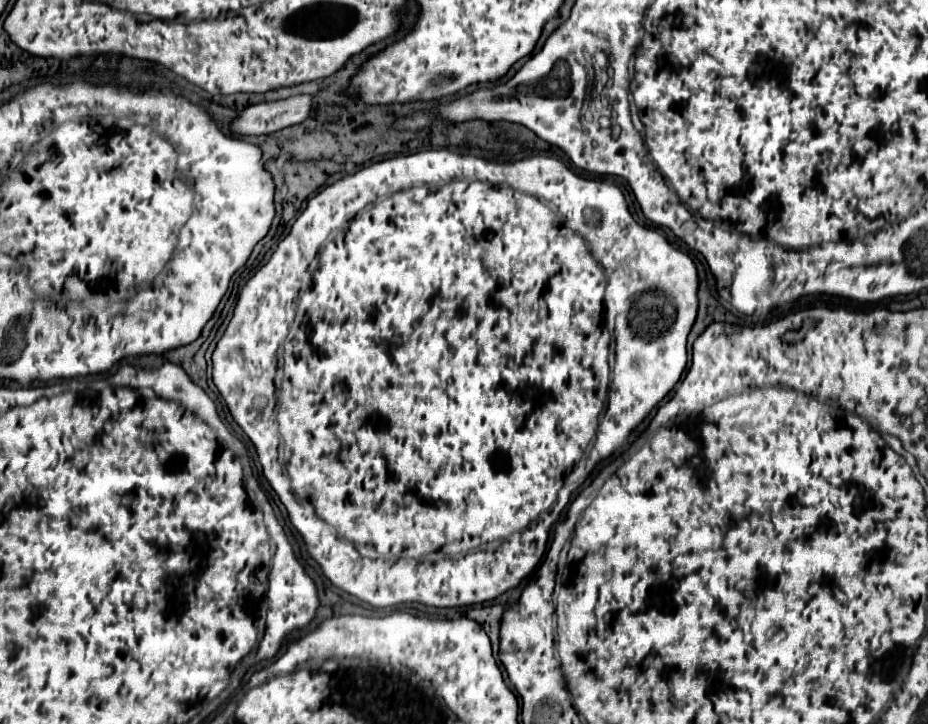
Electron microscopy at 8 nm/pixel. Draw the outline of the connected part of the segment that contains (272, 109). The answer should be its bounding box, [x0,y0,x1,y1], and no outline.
[232,95,310,135]

